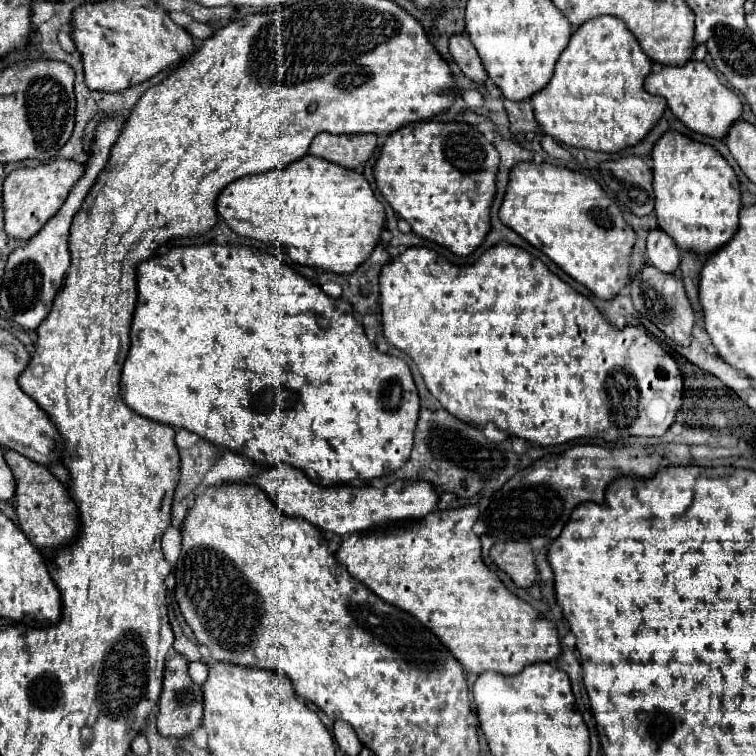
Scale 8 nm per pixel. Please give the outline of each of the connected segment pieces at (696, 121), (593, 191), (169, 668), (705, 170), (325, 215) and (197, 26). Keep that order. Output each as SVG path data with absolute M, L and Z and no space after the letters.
M688 60L682 66L662 66L658 72L652 72L644 82L646 92L664 96L668 108L674 112L678 120L682 120L690 130L698 134L706 134L722 140L732 126L734 120L740 118L742 104L740 98L724 84L720 84L718 76L698 60Z
M520 162L508 174L508 186L498 216L502 224L506 224L524 240L528 240L532 246L542 250L552 262L556 262L576 282L584 284L594 296L610 300L620 292L622 286L626 286L630 250L634 246L636 236L634 230L624 222L618 204L610 200L610 196L592 178L586 178L578 172L572 172L556 164L542 162L538 166L534 162Z
M174 654L168 658L164 668L164 686L158 700L158 732L166 738L184 738L192 730L196 730L202 724L202 688L200 684L194 684L188 676L188 660L180 654Z
M680 132L662 134L652 148L652 178L654 178L652 186L654 186L654 202L656 202L654 212L658 218L658 226L666 230L682 250L710 254L720 246L724 246L738 230L740 184L726 158L710 144L696 142Z
M304 156L282 170L252 174L228 184L216 200L218 216L240 236L260 242L280 244L294 263L320 268L334 274L350 274L374 250L384 228L384 208L376 200L366 178L354 170L342 168L316 156Z
M200 22L188 24L186 30L188 30L188 34L190 34L192 38L198 38L198 40L206 40L206 38L212 34L210 26L208 26L208 24L200 24Z

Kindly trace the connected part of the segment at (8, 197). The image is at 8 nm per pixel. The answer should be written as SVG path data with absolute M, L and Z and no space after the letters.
M58 158L50 164L40 164L34 168L18 168L10 172L2 186L2 206L4 206L4 230L14 240L30 240L42 226L60 210L68 198L70 188L84 174L84 166L74 160Z

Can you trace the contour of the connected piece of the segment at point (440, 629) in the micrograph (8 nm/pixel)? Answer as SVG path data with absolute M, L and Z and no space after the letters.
M470 504L454 510L436 510L416 522L416 530L366 530L350 534L338 548L336 560L348 568L348 572L366 584L378 598L388 604L410 612L420 624L430 628L452 656L462 664L466 674L498 672L512 676L522 672L526 664L548 662L560 654L558 632L554 624L538 618L536 610L510 594L500 578L480 558L480 538L474 534L474 520L480 516L480 504Z

